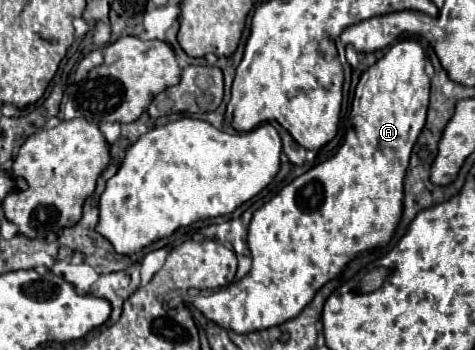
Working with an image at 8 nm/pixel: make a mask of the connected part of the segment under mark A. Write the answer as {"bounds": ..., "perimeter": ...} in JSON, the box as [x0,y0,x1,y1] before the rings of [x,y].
{"bounds":[193,39,429,333],"perimeter":[[[415,39],[399,41],[364,73],[355,90],[350,111],[351,125],[341,151],[293,179],[253,213],[247,230],[247,245],[253,259],[251,273],[225,291],[209,295],[201,293],[193,299],[193,305],[213,323],[225,329],[229,327],[235,333],[281,325],[283,321],[297,317],[313,295],[327,281],[335,279],[351,259],[363,251],[381,249],[391,241],[403,213],[403,181],[409,155],[425,125],[429,105],[429,77],[425,73],[423,47]]]}

